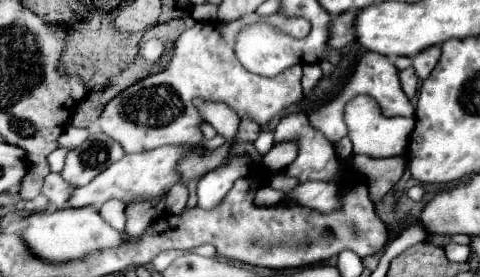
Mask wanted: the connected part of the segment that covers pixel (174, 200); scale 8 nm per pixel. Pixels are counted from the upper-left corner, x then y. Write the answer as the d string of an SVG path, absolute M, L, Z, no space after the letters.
M174 185L166 194L167 209L173 214L180 214L186 206L189 191L184 185Z

